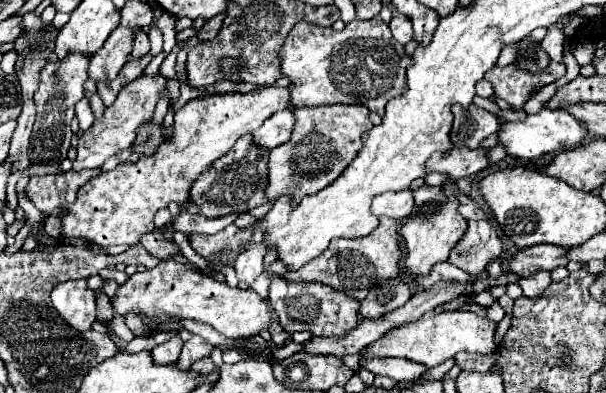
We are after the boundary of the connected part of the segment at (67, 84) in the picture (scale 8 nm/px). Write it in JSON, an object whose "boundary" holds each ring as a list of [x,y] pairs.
{"boundary":[[[71,55],[65,61],[47,63],[41,71],[39,89],[35,91],[37,117],[31,133],[29,159],[33,165],[57,165],[67,159],[67,151],[71,145],[71,119],[75,117],[75,103],[83,99],[83,83],[87,81],[87,65],[89,59],[81,59],[81,55]]]}

